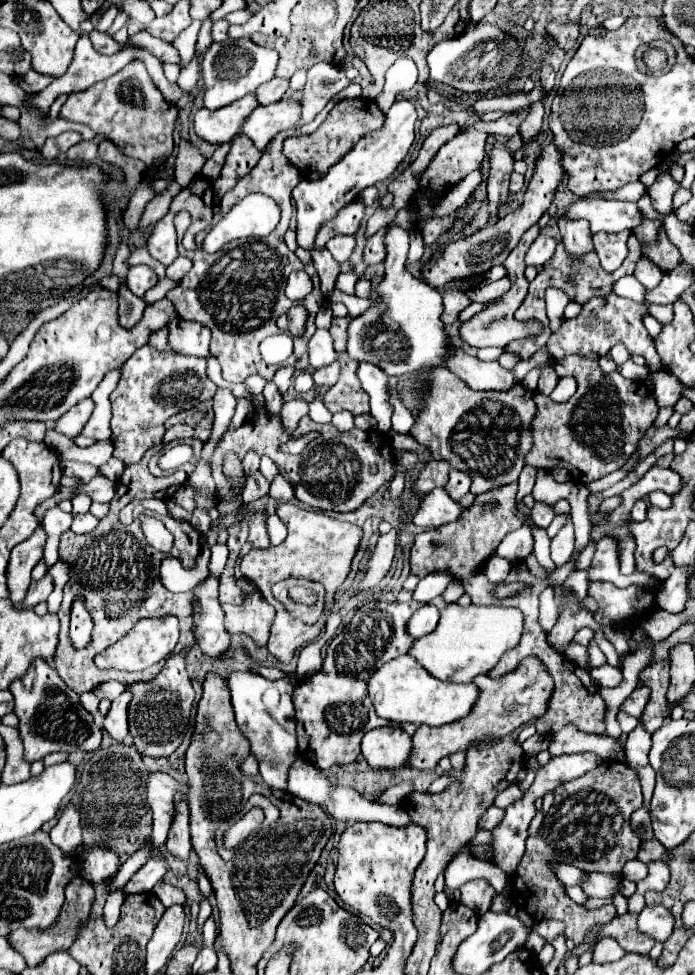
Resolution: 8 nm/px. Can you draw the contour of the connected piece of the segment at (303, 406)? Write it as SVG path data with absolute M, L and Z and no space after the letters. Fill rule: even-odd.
M294 400L294 402L284 402L282 412L280 412L280 422L284 432L292 434L298 428L298 422L302 416L308 414L308 402L306 400Z

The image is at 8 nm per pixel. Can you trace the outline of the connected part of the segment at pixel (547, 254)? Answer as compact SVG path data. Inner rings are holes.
M540 234L532 242L530 250L526 252L526 260L524 262L526 262L526 266L542 266L542 264L546 264L552 258L554 250L556 250L556 240L550 238L550 236Z

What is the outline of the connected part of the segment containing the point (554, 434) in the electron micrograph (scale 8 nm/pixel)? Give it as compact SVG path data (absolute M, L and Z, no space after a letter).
M566 356L558 360L554 368L558 376L572 376L578 382L578 390L564 404L556 404L538 392L534 394L538 414L532 422L534 448L526 464L538 470L550 470L554 466L552 462L562 462L574 476L574 482L580 484L588 484L622 468L638 448L644 430L648 430L658 416L652 390L644 382L624 378L620 372L602 374L598 360L582 356Z

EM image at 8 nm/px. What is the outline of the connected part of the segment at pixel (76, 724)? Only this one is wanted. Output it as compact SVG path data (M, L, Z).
M34 660L28 672L16 678L8 690L14 696L14 714L18 716L18 732L24 742L24 758L30 764L50 752L94 752L100 746L102 730L80 704L80 696L64 684L48 660Z

